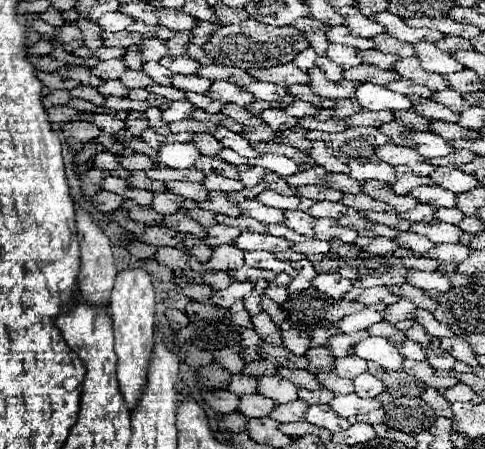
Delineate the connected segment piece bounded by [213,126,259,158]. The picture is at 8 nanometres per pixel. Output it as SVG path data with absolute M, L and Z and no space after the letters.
M217 126L217 130L213 132L213 136L215 136L215 140L221 142L221 146L235 150L239 156L245 156L245 158L255 158L255 156L259 156L259 152L253 150L251 144L249 144L243 136L231 132L231 130L225 128L225 126Z

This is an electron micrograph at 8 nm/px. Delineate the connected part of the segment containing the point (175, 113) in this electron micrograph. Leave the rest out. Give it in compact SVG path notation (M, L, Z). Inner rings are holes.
M187 100L181 102L171 102L167 106L163 106L163 120L165 122L177 122L177 120L185 120L191 116L191 112L195 110L195 106Z

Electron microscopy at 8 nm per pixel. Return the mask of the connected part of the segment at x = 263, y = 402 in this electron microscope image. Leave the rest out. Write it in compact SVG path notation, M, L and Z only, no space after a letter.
M247 394L247 396L241 396L237 412L241 412L247 418L257 418L257 416L269 416L273 406L275 402L261 394Z

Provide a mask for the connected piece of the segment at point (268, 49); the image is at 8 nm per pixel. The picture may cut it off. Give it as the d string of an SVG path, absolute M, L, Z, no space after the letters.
M247 18L239 24L231 24L231 26L219 26L209 40L203 44L203 50L207 56L213 58L215 64L221 66L237 66L243 70L251 70L251 68L271 68L271 66L279 66L285 62L291 62L293 56L301 50L309 48L303 32L299 32L293 26L283 26L283 28L275 28L275 26L267 26L261 24L253 18Z

